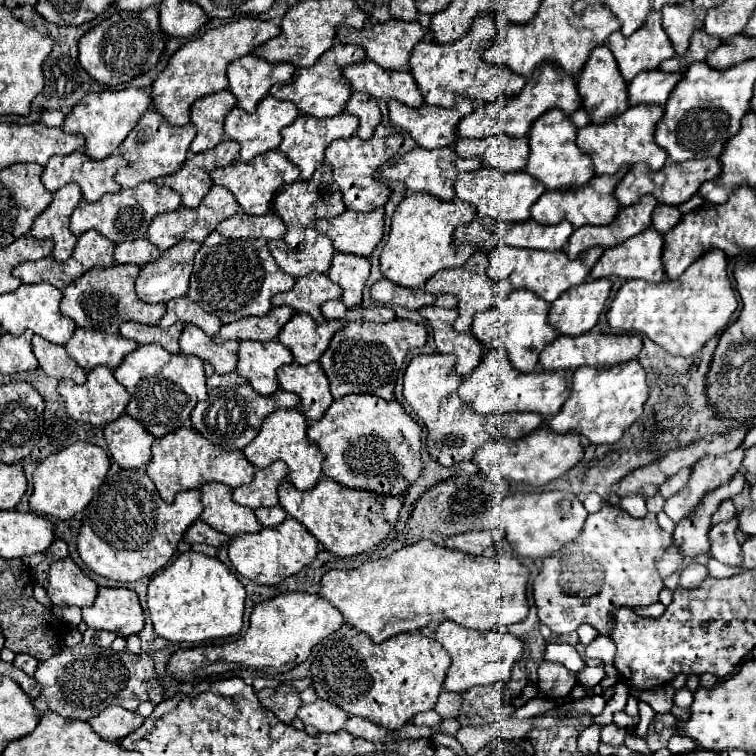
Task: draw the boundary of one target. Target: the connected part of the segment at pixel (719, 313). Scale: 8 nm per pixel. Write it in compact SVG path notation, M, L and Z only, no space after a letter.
M710 249L710 253L700 255L678 279L670 281L664 279L660 283L646 283L646 281L626 281L614 301L610 303L610 311L608 311L608 323L614 329L622 329L622 331L634 331L634 333L642 333L646 337L650 337L654 343L658 343L660 347L664 347L668 353L672 355L694 355L698 353L714 335L718 335L720 331L724 331L738 307L732 283L728 279L728 261L726 261L726 253L720 249Z

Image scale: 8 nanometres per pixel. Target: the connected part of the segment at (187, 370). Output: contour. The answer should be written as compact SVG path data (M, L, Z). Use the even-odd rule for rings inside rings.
M156 343L138 347L126 355L122 365L114 369L114 377L132 395L126 413L140 421L154 437L164 437L166 433L190 425L190 413L196 403L208 399L202 359L184 353L170 355Z

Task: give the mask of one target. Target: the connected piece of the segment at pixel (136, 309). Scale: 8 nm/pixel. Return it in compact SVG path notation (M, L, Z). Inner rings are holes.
M112 265L112 267L94 267L76 279L72 285L64 289L64 297L60 303L60 311L76 321L78 327L104 331L104 333L118 333L118 327L126 321L138 321L148 325L158 325L156 321L162 319L166 311L166 303L142 303L134 291L134 281L140 273L138 265Z

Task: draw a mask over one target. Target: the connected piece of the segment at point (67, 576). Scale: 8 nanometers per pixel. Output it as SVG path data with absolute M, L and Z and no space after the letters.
M66 557L50 565L46 591L52 605L88 607L98 595L98 585L86 577L70 557Z

